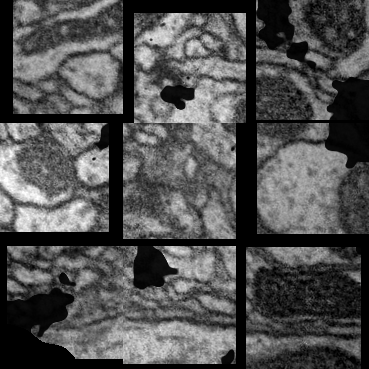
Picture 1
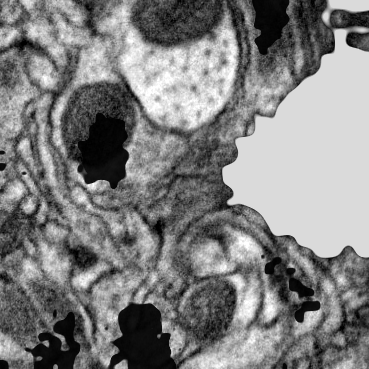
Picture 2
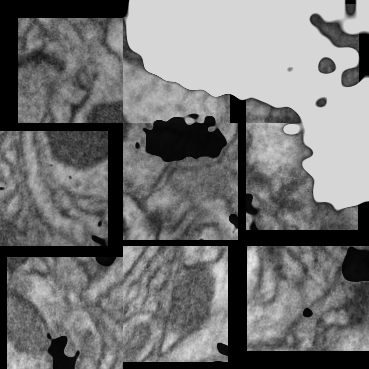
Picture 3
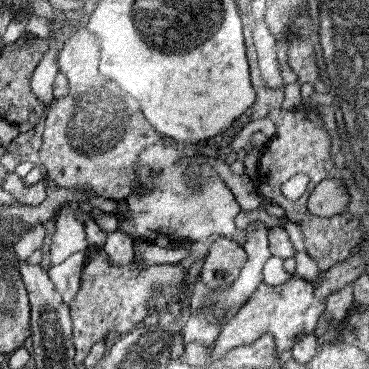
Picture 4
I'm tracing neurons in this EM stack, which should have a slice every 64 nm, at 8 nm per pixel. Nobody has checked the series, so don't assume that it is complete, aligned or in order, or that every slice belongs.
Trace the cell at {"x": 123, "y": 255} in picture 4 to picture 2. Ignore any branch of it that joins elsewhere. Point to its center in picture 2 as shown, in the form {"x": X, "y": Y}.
{"x": 84, "y": 275}

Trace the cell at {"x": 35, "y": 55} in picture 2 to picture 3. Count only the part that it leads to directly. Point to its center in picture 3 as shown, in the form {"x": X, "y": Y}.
{"x": 73, "y": 93}

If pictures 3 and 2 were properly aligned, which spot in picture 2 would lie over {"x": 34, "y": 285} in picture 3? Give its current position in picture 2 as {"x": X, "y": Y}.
{"x": 25, "y": 268}

